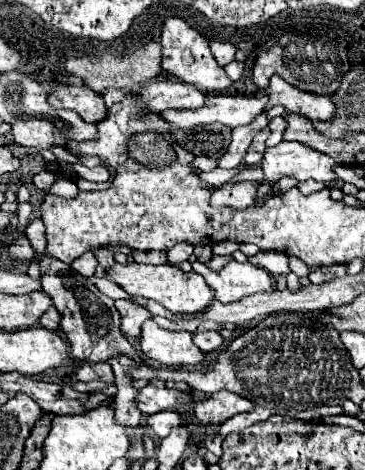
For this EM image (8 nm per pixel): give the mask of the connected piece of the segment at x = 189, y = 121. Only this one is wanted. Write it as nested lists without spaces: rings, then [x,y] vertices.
[[[209,94],[205,96],[205,104],[197,110],[165,110],[161,118],[165,118],[177,130],[193,130],[195,126],[205,126],[213,122],[221,122],[225,126],[243,126],[249,124],[257,114],[263,112],[267,98],[261,96],[223,96]]]

